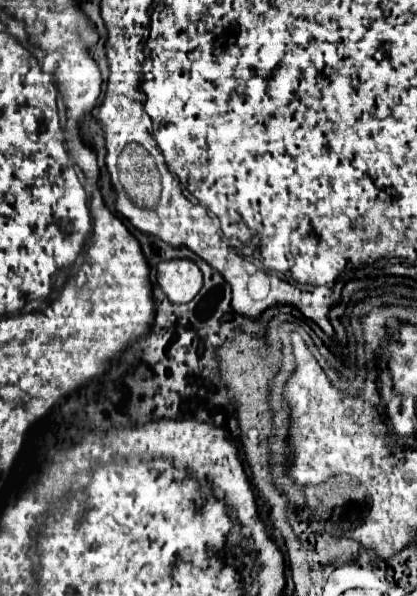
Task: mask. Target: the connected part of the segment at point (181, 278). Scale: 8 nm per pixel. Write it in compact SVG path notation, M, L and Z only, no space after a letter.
M161 261L157 265L157 285L175 305L189 303L203 285L203 275L193 261Z

